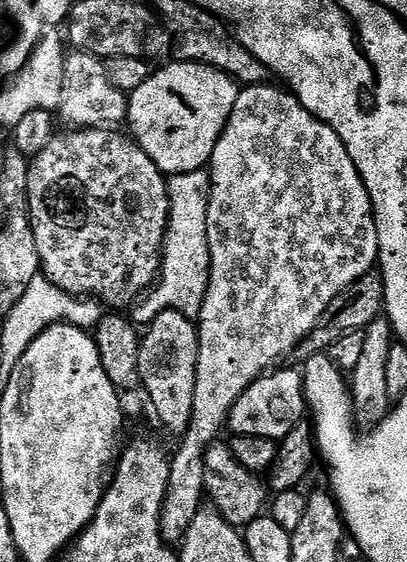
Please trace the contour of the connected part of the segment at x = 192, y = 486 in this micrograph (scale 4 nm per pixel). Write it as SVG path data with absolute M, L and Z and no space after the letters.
M257 85L255 87L244 87L241 90L239 97L236 99L228 122L224 125L224 131L220 135L220 140L216 142L216 148L212 154L212 161L210 164L210 174L212 176L212 192L208 198L208 216L206 217L206 233L208 234L208 244L210 245L210 269L208 270L208 288L206 289L206 297L204 304L200 310L200 317L198 320L198 330L200 333L200 344L198 345L198 359L196 365L196 380L194 381L194 389L192 390L192 412L190 413L190 421L188 422L187 429L184 430L182 438L179 440L180 448L176 451L176 456L173 454L170 459L170 477L168 478L168 488L166 489L166 497L164 504L160 510L160 535L164 538L165 543L169 545L176 545L183 540L184 535L190 529L190 521L194 519L197 511L201 510L202 504L206 499L206 488L204 486L204 453L211 443L217 442L221 438L220 430L225 430L228 422L228 414L234 405L234 401L238 401L238 397L242 397L244 390L250 386L254 380L259 379L261 375L265 374L269 369L275 368L276 363L283 355L289 356L291 351L307 337L311 335L314 325L318 325L318 321L322 317L322 313L326 313L326 309L330 305L330 301L334 301L334 297L338 297L338 293L342 293L342 289L346 289L346 285L350 285L354 281L358 281L358 277L362 277L366 272L373 270L377 266L380 258L380 250L378 249L378 229L376 228L376 216L372 214L372 202L368 196L366 185L362 181L362 177L358 173L358 169L354 165L354 161L350 161L350 153L346 149L346 145L342 145L342 141L338 137L338 133L334 133L334 129L330 129L330 125L326 125L321 119L316 119L312 114L296 100L295 95L289 93L287 90L279 91L278 88L272 87L273 85Z

